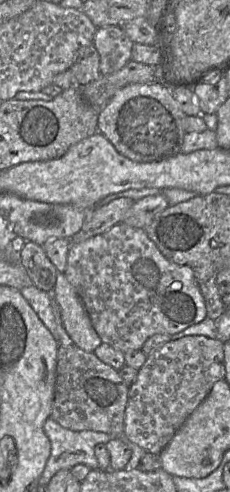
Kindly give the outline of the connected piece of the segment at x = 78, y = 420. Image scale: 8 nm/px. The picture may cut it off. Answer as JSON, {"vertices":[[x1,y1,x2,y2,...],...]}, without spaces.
{"vertices":[[74,344,59,346,51,417,73,431,91,430,111,435,124,435,124,416,128,386,119,372]]}

